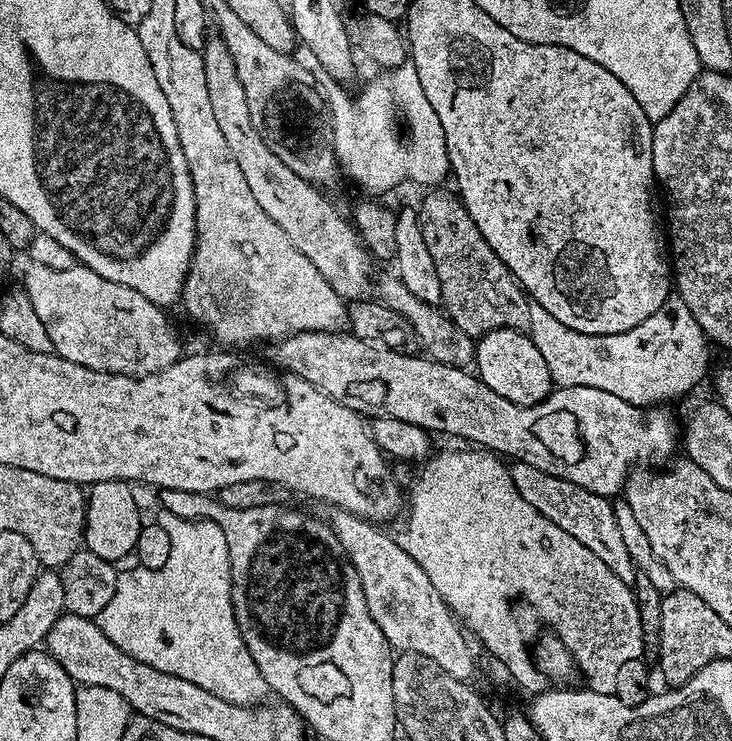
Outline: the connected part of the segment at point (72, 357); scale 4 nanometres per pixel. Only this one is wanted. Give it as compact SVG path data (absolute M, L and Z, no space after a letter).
M32 264L29 269L22 287L34 302L46 334L50 334L55 355L90 370L123 376L149 376L180 359L180 336L168 321L167 311L150 298L142 298L138 290L110 282L110 278L83 266L52 270Z

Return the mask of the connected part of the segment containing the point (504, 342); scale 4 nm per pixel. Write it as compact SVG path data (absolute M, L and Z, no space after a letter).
M509 328L490 330L475 341L474 372L494 394L502 394L502 398L510 398L510 402L522 406L534 406L554 391L550 370L532 337Z

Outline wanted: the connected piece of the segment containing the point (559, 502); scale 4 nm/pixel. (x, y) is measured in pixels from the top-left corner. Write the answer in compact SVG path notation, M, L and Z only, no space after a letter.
M521 460L515 461L509 467L508 473L522 498L542 514L542 518L550 518L558 530L566 530L570 538L578 538L586 550L602 558L622 582L632 586L635 582L637 572L636 565L630 558L630 553L626 550L626 545L622 538L622 529L618 527L618 518L614 518L612 500L607 496L599 496L574 482L566 482L566 478L558 478L554 474L546 474L546 470L538 470L538 466L530 466Z

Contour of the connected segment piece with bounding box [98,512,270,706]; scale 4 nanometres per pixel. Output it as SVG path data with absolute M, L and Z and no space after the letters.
M160 512L154 520L170 534L170 558L158 570L131 566L117 575L114 598L98 617L102 634L130 658L138 658L162 674L186 678L226 702L265 703L270 696L268 683L242 642L234 618L226 534L211 518L187 520L176 512Z

